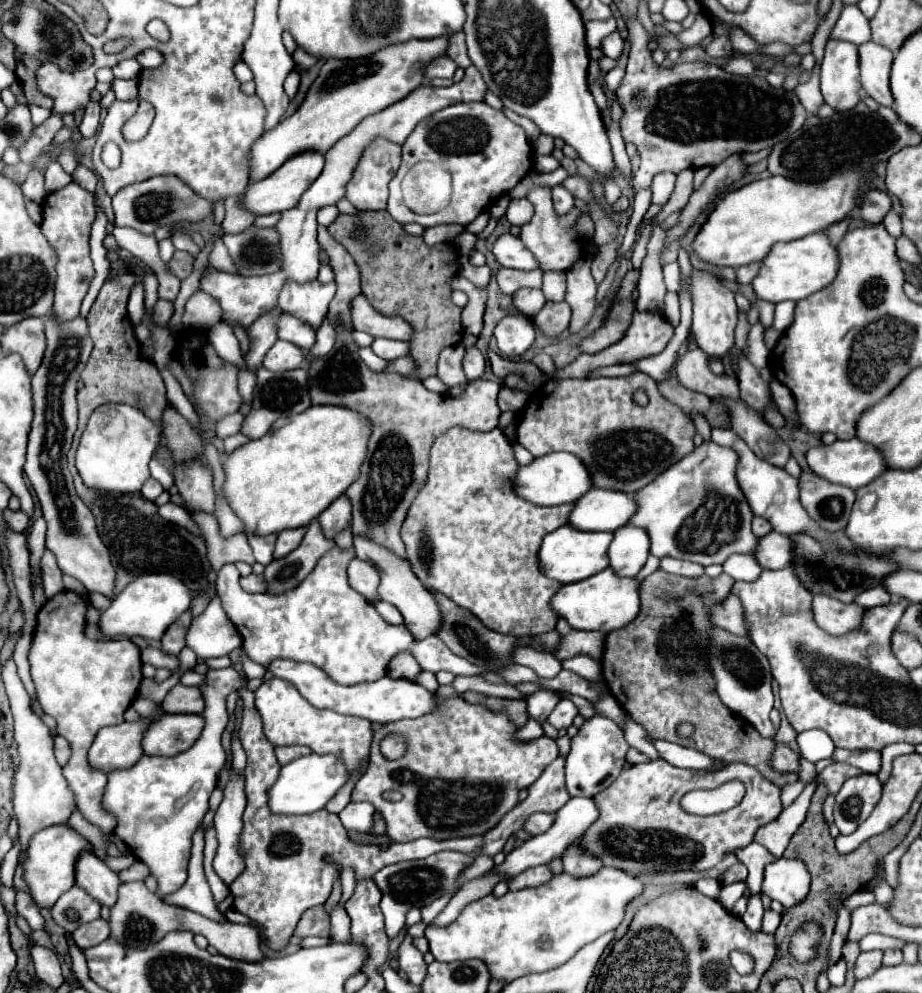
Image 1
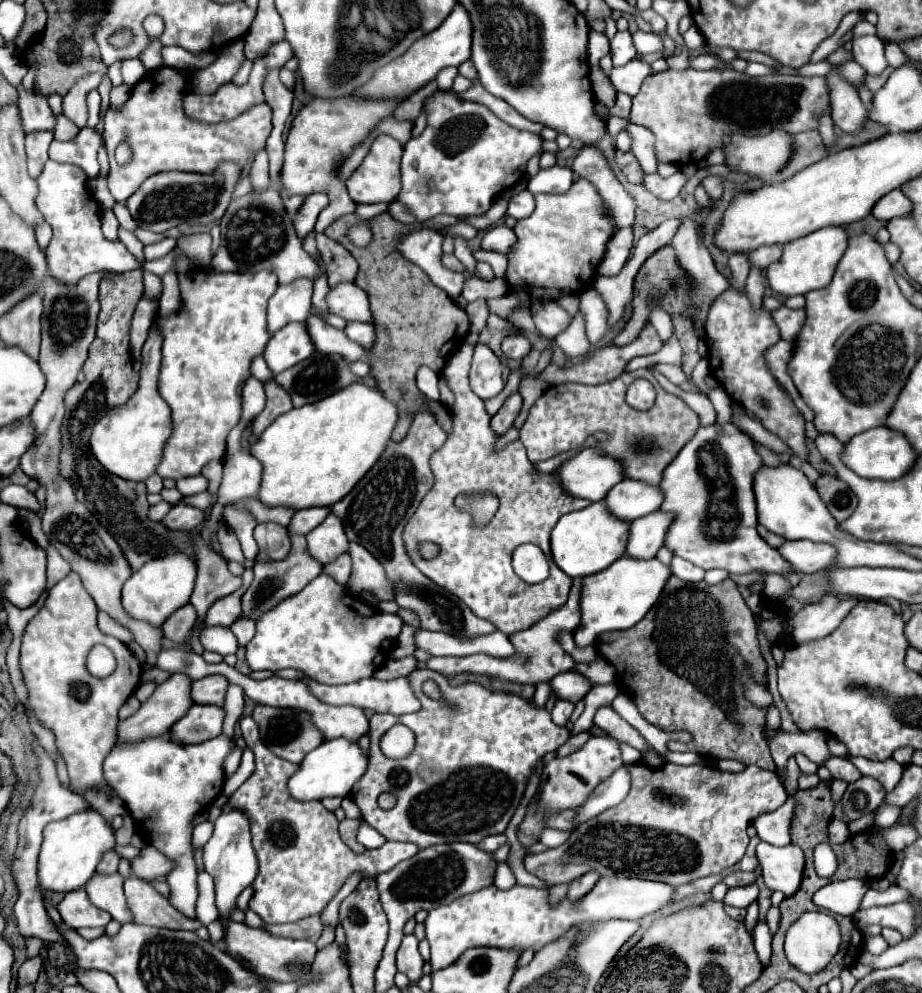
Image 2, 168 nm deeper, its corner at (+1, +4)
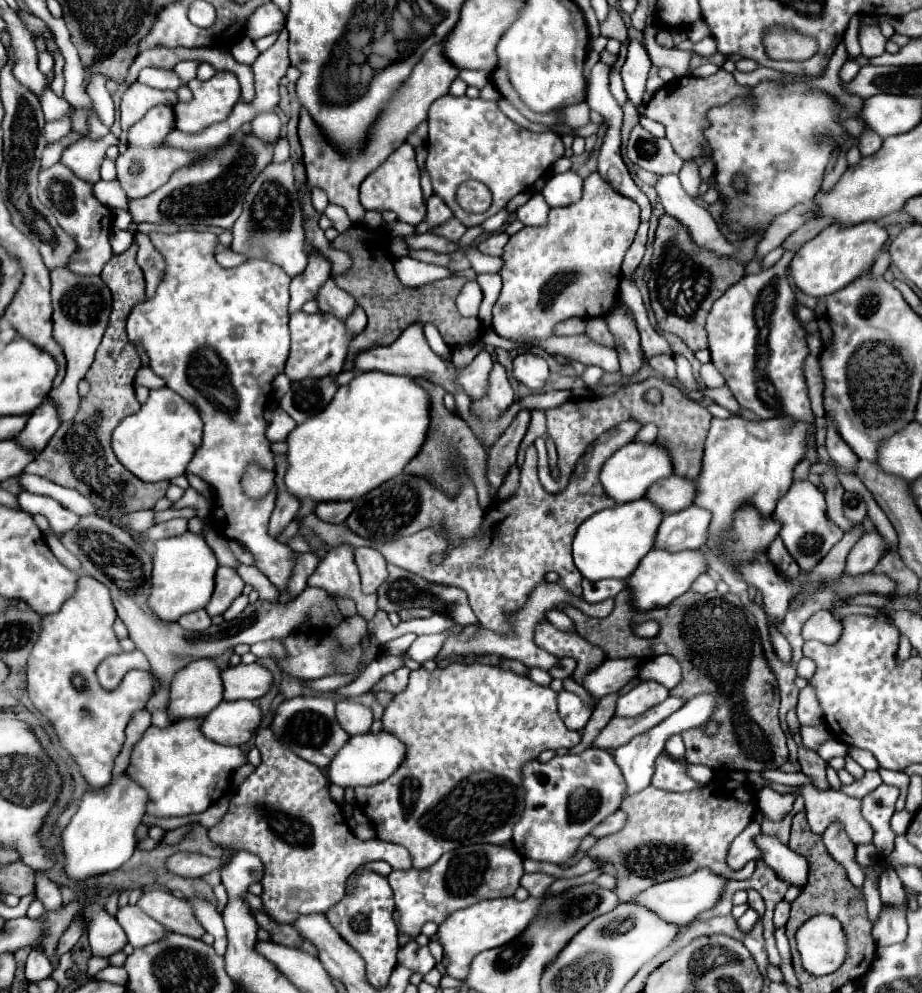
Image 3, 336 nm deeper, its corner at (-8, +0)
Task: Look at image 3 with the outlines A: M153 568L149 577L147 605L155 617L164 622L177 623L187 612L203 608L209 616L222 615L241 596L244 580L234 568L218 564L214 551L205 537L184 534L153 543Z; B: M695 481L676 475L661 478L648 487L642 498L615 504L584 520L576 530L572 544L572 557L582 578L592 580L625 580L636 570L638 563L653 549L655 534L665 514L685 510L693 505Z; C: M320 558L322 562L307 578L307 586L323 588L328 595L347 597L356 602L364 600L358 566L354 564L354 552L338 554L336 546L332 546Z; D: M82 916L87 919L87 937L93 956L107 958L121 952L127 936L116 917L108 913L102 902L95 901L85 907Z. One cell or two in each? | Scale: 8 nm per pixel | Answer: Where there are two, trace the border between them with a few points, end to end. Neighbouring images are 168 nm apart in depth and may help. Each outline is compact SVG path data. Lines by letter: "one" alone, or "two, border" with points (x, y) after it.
A: two, border (218, 564), (213, 576), (214, 589), (205, 608)
B: two, border (643, 497), (649, 499), (663, 514)
C: one
D: one

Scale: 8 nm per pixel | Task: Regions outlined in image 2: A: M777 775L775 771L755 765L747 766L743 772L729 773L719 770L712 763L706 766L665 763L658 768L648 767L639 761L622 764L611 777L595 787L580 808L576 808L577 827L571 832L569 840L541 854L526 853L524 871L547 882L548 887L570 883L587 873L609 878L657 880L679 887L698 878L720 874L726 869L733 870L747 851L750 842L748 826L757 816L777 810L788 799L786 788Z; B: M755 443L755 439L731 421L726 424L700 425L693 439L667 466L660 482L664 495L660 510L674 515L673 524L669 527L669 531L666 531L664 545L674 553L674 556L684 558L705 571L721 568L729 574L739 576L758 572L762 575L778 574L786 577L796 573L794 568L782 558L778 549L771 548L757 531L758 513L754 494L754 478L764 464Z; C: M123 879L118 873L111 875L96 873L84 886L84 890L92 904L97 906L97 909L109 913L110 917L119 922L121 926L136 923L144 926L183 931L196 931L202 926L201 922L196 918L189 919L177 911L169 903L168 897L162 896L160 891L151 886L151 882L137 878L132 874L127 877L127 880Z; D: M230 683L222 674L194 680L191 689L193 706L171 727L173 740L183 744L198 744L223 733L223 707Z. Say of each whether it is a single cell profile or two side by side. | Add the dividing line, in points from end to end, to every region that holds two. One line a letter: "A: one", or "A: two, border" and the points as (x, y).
A: two, border (628, 765), (630, 788), (624, 798), (612, 807), (608, 807), (594, 817), (577, 825)
B: one
C: two, border (124, 880), (123, 893), (134, 922)
D: two, border (193, 703), (214, 704), (221, 707)

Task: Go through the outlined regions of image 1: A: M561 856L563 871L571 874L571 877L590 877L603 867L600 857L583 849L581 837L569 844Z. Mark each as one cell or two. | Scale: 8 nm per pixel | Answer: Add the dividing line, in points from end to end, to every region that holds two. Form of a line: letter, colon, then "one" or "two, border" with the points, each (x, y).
A: one

